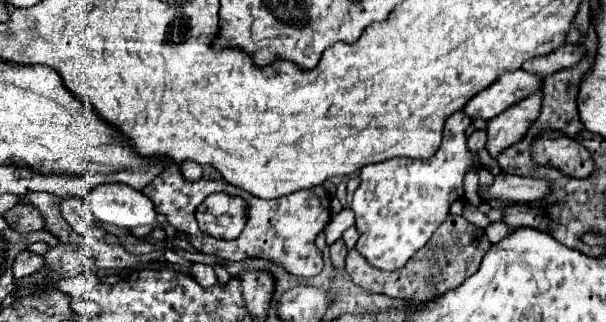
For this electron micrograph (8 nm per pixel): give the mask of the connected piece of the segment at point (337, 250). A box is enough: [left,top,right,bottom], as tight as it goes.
[331,239,347,267]

